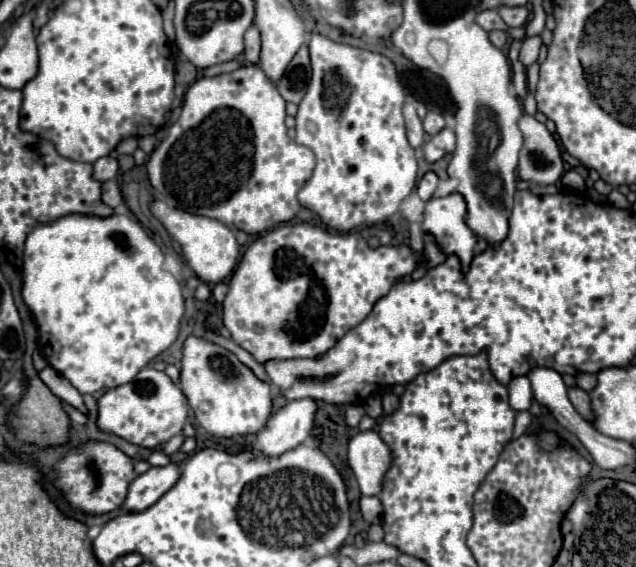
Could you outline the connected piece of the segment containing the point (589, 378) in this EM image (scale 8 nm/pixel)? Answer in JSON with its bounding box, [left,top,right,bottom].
[576,373,596,393]

